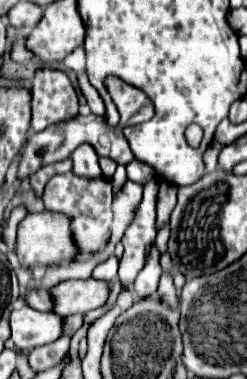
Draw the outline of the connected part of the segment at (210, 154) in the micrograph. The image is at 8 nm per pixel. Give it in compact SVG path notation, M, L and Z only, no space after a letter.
M214 142L205 152L203 155L206 173L211 173L212 171L216 170L218 167L218 155L222 150L222 146Z

